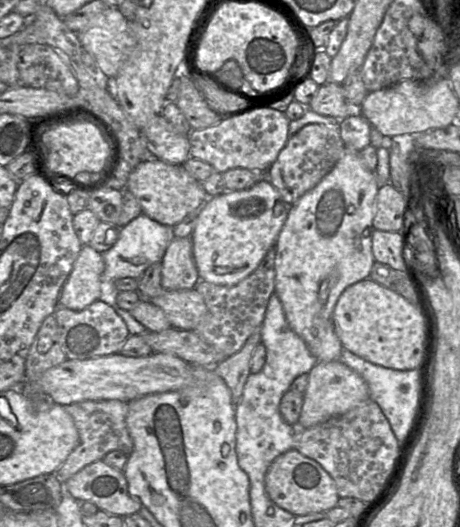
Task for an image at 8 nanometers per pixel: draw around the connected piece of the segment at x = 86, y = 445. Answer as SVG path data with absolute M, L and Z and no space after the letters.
M89 400L63 407L72 416L79 433L79 444L56 471L56 476L63 485L69 478L86 466L102 460L110 451L119 450L126 455L132 452L133 441L126 425L128 403L120 400Z

